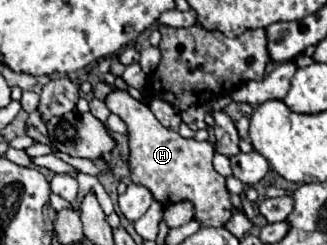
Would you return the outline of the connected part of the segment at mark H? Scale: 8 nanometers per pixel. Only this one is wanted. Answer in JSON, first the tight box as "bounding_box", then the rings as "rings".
{"bounding_box":[105,90,233,226],"rings":[[[111,90],[105,98],[107,108],[121,116],[129,128],[129,146],[131,146],[131,180],[151,190],[153,198],[161,204],[173,204],[179,200],[189,200],[195,206],[195,218],[201,226],[223,226],[233,214],[233,204],[225,186],[225,178],[215,172],[211,158],[215,148],[209,142],[185,140],[175,130],[167,130],[153,116],[153,112],[125,90]]]}

